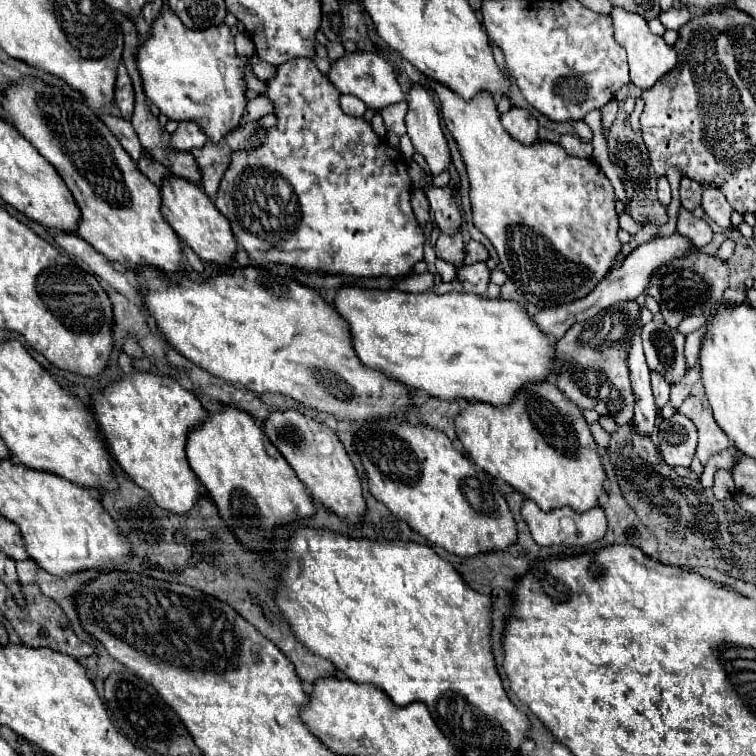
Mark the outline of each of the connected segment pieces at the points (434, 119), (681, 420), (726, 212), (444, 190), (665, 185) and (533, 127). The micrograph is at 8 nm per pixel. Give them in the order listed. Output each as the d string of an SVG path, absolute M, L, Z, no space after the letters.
M413 86L409 94L409 112L407 112L407 134L415 146L415 150L425 158L427 172L431 176L439 176L451 166L449 144L443 136L435 102L431 94Z
M675 412L671 420L663 420L659 424L659 444L657 450L665 464L669 466L689 466L697 446L697 430L695 424Z
M705 186L703 188L703 202L701 208L707 212L707 216L711 216L721 228L729 228L731 226L731 212L733 208L729 206L725 194L717 188L717 186Z
M447 184L444 187L425 186L425 196L429 200L431 216L439 224L443 232L455 232L461 226L461 214L457 208L457 199L453 196L453 187Z
M661 176L657 182L657 196L665 206L671 202L671 188L669 188L669 182L665 176Z
M513 106L509 112L501 114L501 122L503 122L503 128L519 142L533 144L537 140L537 126L539 124L527 110Z

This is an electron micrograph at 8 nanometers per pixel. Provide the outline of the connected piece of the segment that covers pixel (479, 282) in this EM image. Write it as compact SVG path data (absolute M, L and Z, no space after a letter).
M475 262L471 266L459 266L457 278L463 286L463 292L483 296L485 288L489 284L489 268L485 262Z

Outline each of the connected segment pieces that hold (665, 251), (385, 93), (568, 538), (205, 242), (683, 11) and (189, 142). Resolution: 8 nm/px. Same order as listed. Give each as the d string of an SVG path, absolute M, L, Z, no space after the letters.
M673 234L669 238L655 238L651 242L645 242L641 246L637 246L633 252L627 254L627 258L615 266L611 270L611 274L607 274L607 278L603 278L603 282L599 282L599 286L595 286L595 290L571 304L561 304L561 306L553 306L553 308L543 308L539 310L535 316L531 316L535 320L535 324L547 334L547 336L555 336L555 340L563 338L563 334L577 322L585 322L587 318L593 318L595 314L599 314L601 310L607 310L613 304L619 302L627 302L627 298L639 298L649 282L649 276L655 268L659 268L661 264L671 262L673 258L685 256L687 250L691 246L691 240L681 236L681 234Z
M351 52L351 54L345 54L343 58L331 62L331 68L327 72L327 80L333 86L337 86L343 94L353 94L359 100L363 100L367 104L367 108L381 110L389 104L405 100L405 96L395 80L393 68L383 58L379 58L377 54L371 54L371 52Z
M525 498L523 506L521 506L521 516L527 522L531 536L537 544L541 546L551 546L551 544L569 544L569 546L585 546L591 542L597 542L605 536L607 530L607 520L605 520L605 512L601 506L591 508L589 512L575 512L573 508L555 508L549 512L543 512L533 500Z
M167 174L161 182L161 214L169 222L169 226L177 232L177 236L201 258L207 262L215 262L219 266L229 266L233 252L237 250L237 242L231 234L231 226L227 218L215 208L215 204L207 198L203 188L187 182L175 174Z
M685 6L683 8L671 8L667 12L661 12L659 20L667 30L677 30L679 26L683 26L683 24L687 24L691 20L691 12Z
M179 122L179 128L175 134L171 134L171 148L177 150L193 150L201 148L207 142L207 134L203 134L203 128L195 122Z

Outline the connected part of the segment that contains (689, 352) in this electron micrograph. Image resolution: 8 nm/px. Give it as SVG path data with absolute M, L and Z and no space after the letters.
M701 326L699 330L691 332L685 340L685 358L687 358L687 370L691 370L697 364L699 358L699 346L701 346L701 338L705 334L705 326Z

